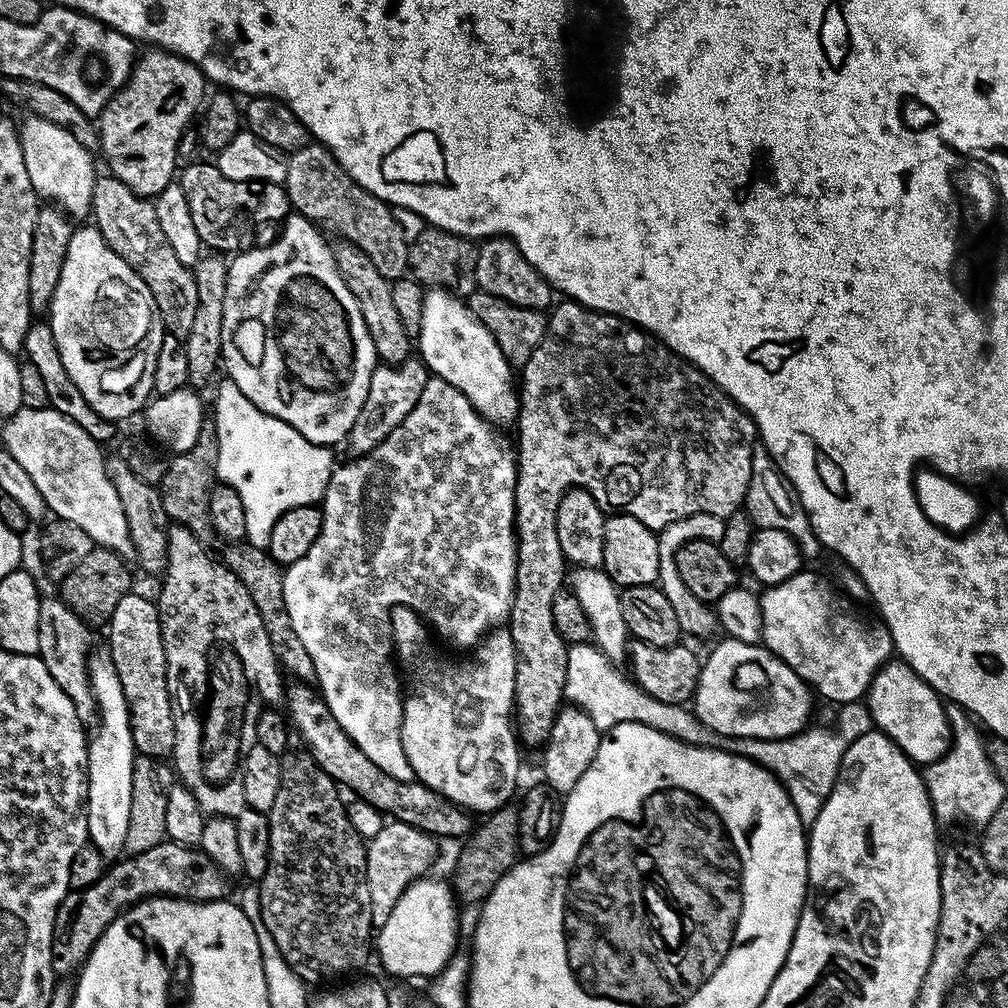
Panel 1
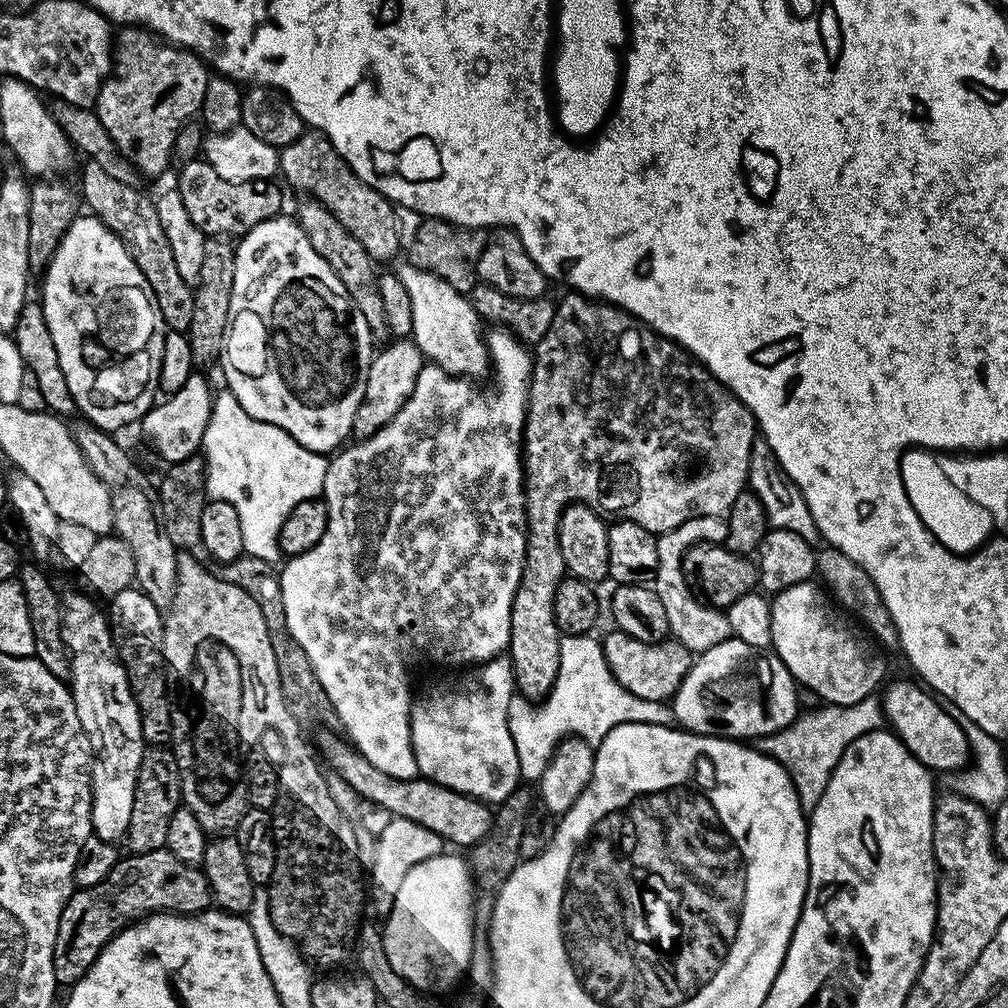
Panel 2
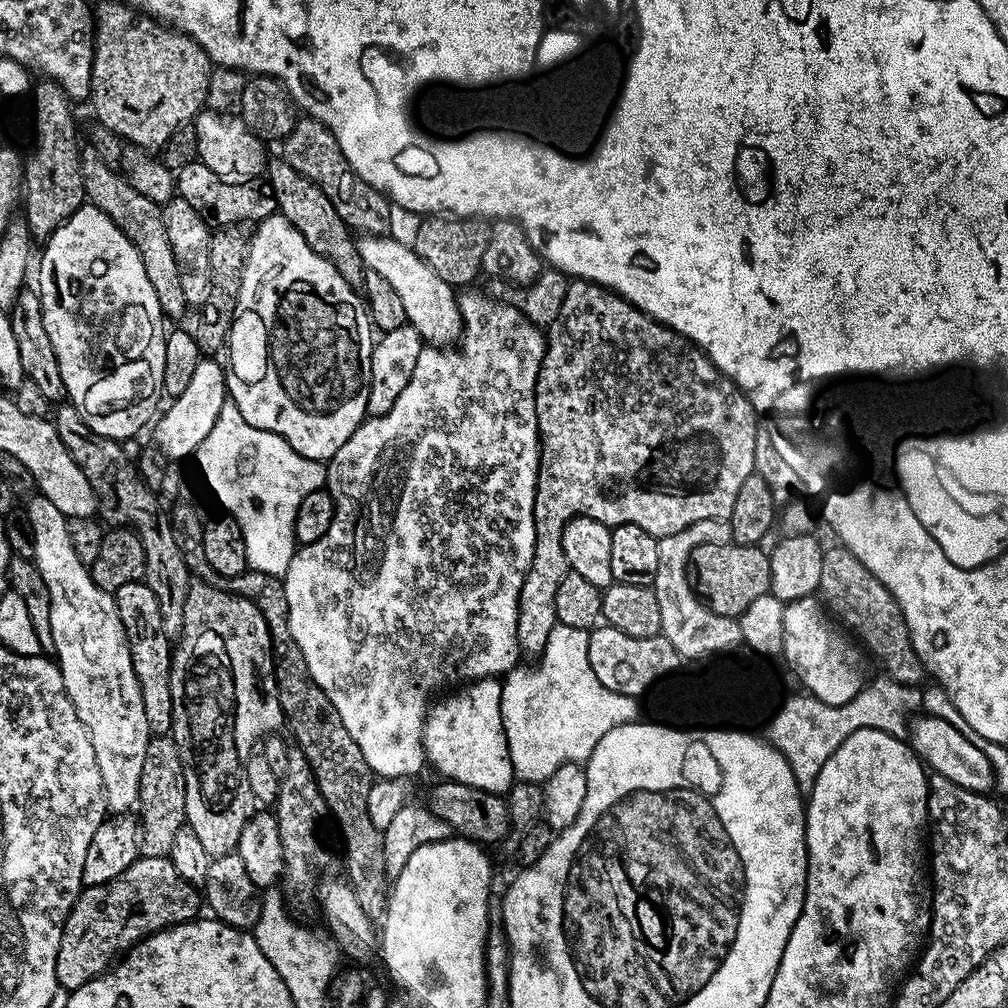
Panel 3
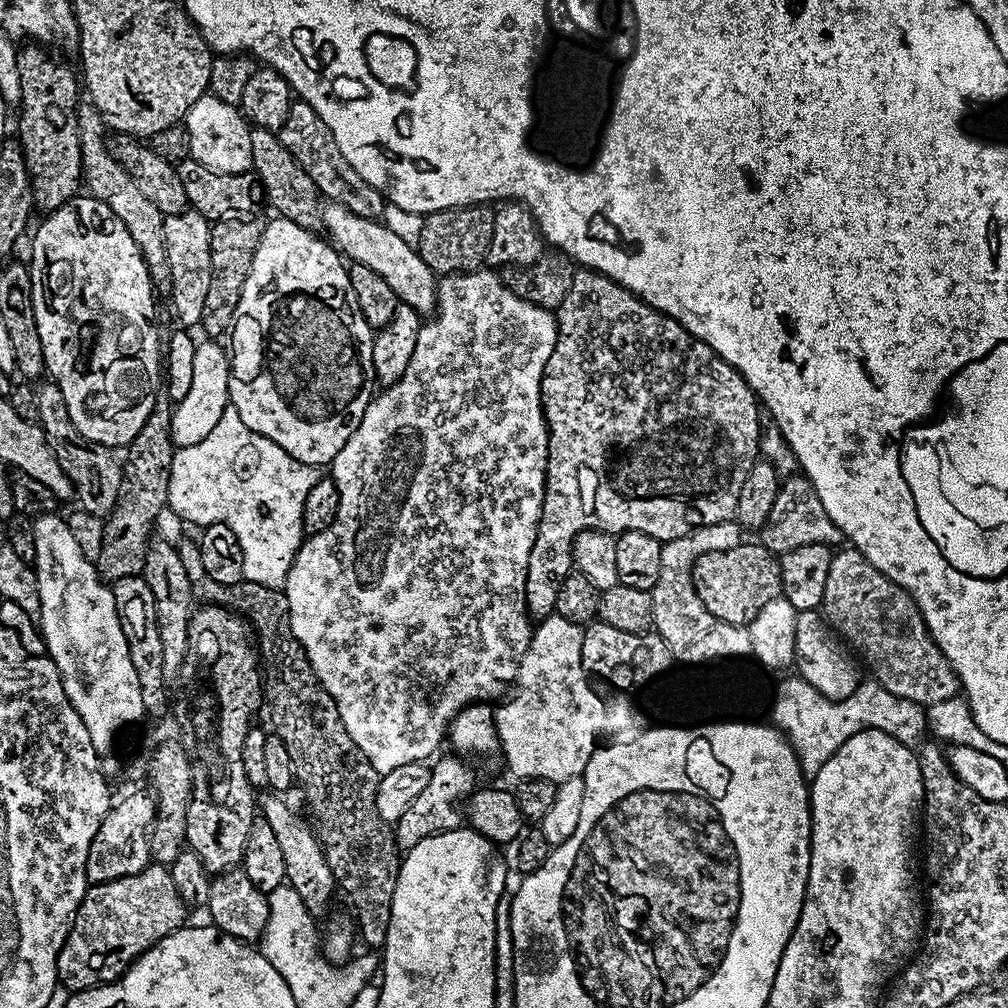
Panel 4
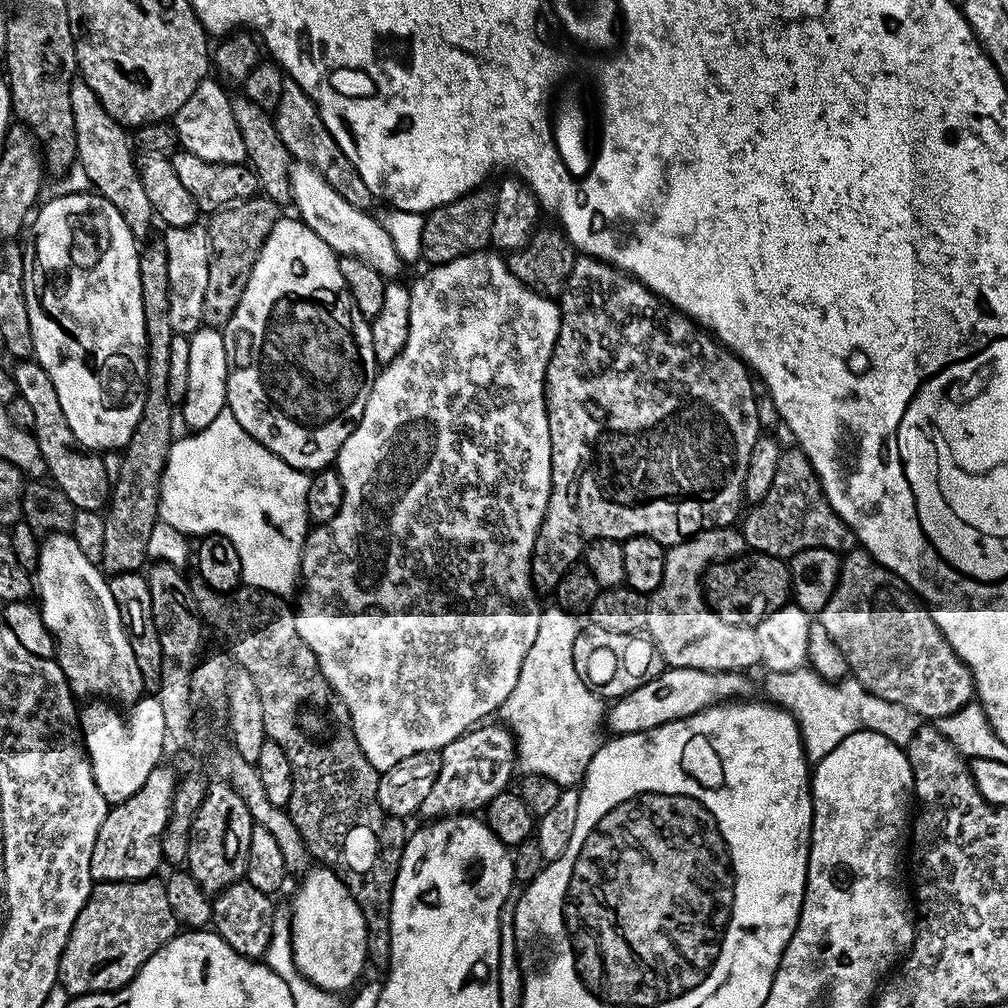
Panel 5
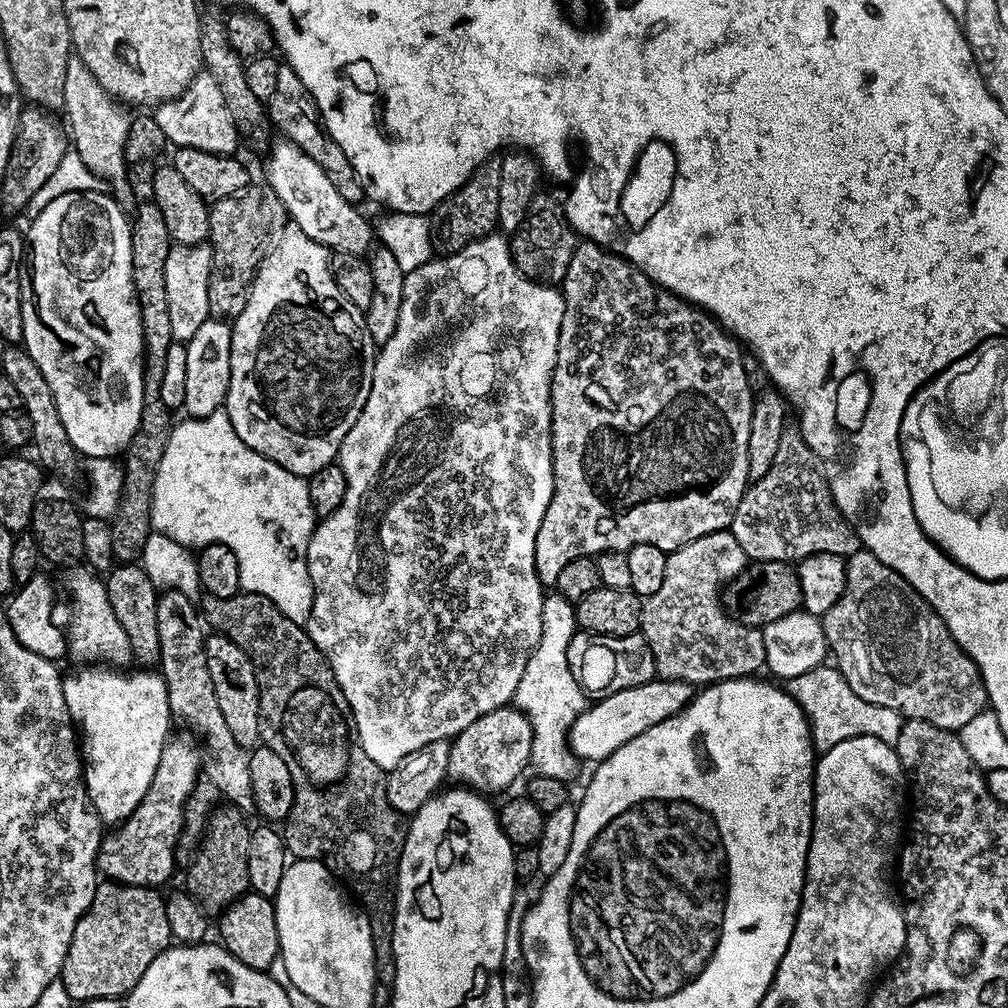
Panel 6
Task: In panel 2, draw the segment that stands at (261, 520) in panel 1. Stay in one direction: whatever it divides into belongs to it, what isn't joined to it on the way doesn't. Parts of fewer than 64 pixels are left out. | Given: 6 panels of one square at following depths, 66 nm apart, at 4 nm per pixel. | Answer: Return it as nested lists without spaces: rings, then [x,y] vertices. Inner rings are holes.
[[[221,390],[212,401],[202,459],[206,465],[207,495],[213,500],[230,502],[238,510],[245,553],[275,565],[282,556],[282,522],[286,522],[298,502],[315,500],[323,493],[329,457],[323,452],[306,450],[286,430],[246,414],[232,392]]]

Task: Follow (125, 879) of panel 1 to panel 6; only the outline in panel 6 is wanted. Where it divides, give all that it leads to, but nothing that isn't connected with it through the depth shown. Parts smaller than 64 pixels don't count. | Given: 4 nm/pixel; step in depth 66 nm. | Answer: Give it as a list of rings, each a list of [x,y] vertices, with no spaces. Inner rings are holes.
[[[97,883],[96,893],[90,906],[82,914],[78,926],[74,926],[74,938],[66,950],[64,965],[58,979],[66,986],[66,994],[73,1002],[89,1000],[114,1000],[124,996],[146,974],[146,966],[158,958],[158,954],[173,943],[170,923],[166,918],[165,897],[154,888],[137,884]]]

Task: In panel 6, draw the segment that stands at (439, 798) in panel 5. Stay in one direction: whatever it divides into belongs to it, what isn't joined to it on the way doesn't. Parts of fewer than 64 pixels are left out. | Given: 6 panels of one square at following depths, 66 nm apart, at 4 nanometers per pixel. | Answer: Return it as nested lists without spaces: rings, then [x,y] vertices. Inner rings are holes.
[[[505,706],[474,718],[466,730],[451,741],[448,776],[463,782],[467,787],[481,793],[500,792],[508,788],[529,767],[532,759],[532,728],[524,711],[515,706]]]

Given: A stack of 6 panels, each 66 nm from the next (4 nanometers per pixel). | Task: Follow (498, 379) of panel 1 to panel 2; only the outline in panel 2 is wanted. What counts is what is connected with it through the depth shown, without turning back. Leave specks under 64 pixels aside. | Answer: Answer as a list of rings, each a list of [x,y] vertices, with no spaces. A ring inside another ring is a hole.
[[[407,262],[401,264],[401,268],[395,269],[395,274],[402,282],[402,286],[406,286],[406,294],[410,294],[410,310],[414,314],[414,330],[410,339],[419,346],[425,361],[437,364],[442,370],[449,372],[451,376],[477,378],[476,376],[482,375],[487,368],[489,371],[488,345],[482,332],[480,336],[482,324],[477,317],[471,299],[465,293],[454,290],[454,286],[450,286],[450,282],[442,282],[442,278],[421,268],[415,268],[413,264]]]

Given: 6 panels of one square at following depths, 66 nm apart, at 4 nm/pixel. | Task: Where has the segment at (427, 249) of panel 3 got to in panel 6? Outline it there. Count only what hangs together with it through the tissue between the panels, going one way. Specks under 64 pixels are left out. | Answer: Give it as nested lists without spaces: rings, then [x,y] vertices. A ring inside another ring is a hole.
[[[489,158],[472,171],[468,181],[457,192],[451,192],[432,209],[432,247],[437,253],[457,252],[470,246],[470,242],[481,240],[483,236],[497,231],[498,185],[501,179],[499,159]]]

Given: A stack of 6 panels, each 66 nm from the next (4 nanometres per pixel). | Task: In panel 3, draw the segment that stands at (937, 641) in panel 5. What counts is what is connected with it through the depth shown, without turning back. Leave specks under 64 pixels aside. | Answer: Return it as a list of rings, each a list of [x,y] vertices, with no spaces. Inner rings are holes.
[[[835,547],[824,549],[819,599],[849,633],[856,632],[857,638],[861,640],[859,643],[880,659],[881,666],[888,671],[885,673],[891,679],[909,686],[919,685],[919,680],[926,676],[926,669],[914,650],[910,630],[898,602],[890,590],[886,590],[886,586],[882,586],[882,582],[878,582],[878,578],[874,578],[874,574],[870,574],[870,570],[866,570],[866,566],[862,566],[862,562],[850,554],[848,548]]]

